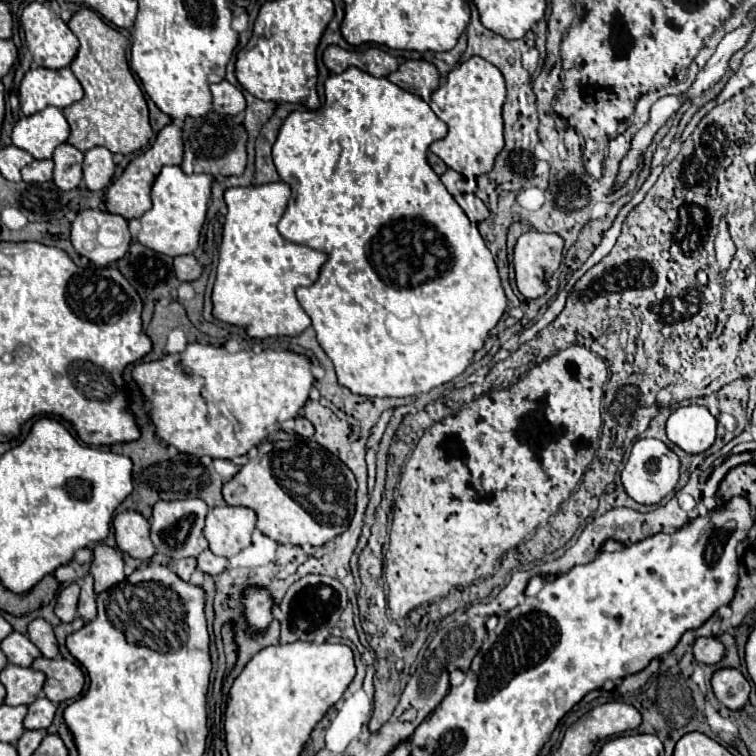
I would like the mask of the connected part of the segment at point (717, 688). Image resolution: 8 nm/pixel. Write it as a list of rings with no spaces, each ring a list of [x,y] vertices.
[[[735,668],[717,670],[711,678],[711,686],[717,700],[729,710],[743,710],[743,706],[749,702],[751,684]]]

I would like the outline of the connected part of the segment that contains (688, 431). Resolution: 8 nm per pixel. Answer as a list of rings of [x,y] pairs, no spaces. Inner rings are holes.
[[[701,404],[679,406],[667,420],[667,436],[689,454],[705,452],[715,442],[717,420]]]

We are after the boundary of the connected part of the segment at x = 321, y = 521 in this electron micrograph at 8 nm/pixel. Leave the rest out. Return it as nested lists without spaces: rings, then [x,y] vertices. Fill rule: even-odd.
[[[295,438],[287,442],[263,442],[257,448],[257,456],[223,486],[223,498],[229,506],[247,506],[257,512],[257,528],[279,544],[311,544],[323,546],[335,536],[349,528],[351,516],[355,514],[355,492],[357,480],[353,472],[329,450],[321,448],[317,442]]]

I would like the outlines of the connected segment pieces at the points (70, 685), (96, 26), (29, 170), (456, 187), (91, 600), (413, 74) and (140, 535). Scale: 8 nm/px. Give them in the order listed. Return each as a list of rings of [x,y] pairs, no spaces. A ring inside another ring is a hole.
[[[41,656],[33,662],[31,668],[45,672],[47,680],[45,680],[43,692],[55,704],[63,700],[73,700],[83,692],[83,686],[85,686],[83,670],[65,658],[49,660]]]
[[[81,8],[79,12],[75,12],[67,24],[81,42],[79,52],[69,68],[85,90],[83,100],[63,110],[71,126],[71,136],[67,142],[81,152],[87,152],[95,146],[105,146],[111,152],[119,154],[131,154],[141,150],[149,144],[153,132],[149,126],[149,110],[145,96],[135,82],[125,58],[129,40],[117,30],[113,30],[97,12],[89,8]]]
[[[35,160],[21,170],[25,182],[47,182],[53,178],[53,160]]]
[[[447,170],[443,176],[441,176],[441,182],[445,184],[445,188],[455,196],[459,192],[465,192],[465,176],[455,172],[455,170]]]
[[[85,576],[83,584],[81,584],[81,598],[79,598],[79,608],[77,608],[79,616],[85,622],[91,622],[97,616],[97,608],[95,608],[95,592],[93,592],[93,578]]]
[[[407,60],[387,78],[403,90],[421,96],[425,102],[429,102],[431,94],[439,88],[439,72],[425,60]]]
[[[127,510],[115,516],[113,520],[117,546],[133,558],[149,560],[155,554],[155,546],[151,544],[151,524],[145,516],[135,510]]]

